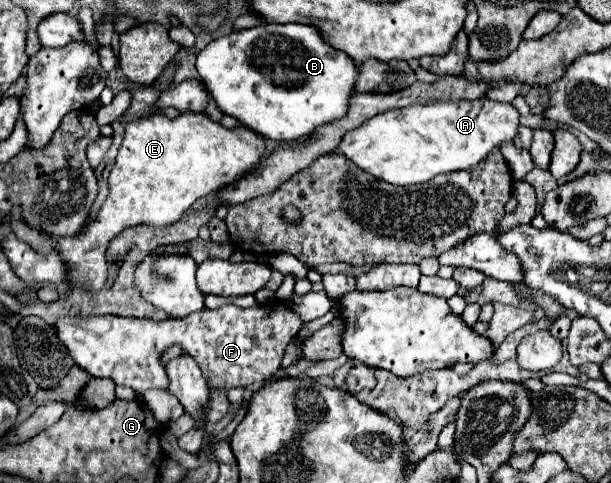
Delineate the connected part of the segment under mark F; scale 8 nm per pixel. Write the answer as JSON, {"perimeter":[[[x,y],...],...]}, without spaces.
{"perimeter":[[[274,299],[272,303],[256,305],[250,309],[242,309],[236,305],[222,305],[220,309],[214,309],[214,311],[204,309],[182,319],[162,319],[162,321],[118,317],[118,315],[104,315],[104,317],[94,315],[94,317],[76,317],[76,319],[64,317],[56,323],[56,329],[58,329],[60,341],[68,347],[78,367],[88,371],[92,377],[108,377],[116,385],[130,387],[140,395],[148,389],[168,391],[170,379],[166,371],[166,361],[162,361],[162,353],[172,345],[180,345],[184,355],[196,359],[210,389],[220,389],[220,391],[230,391],[234,387],[246,389],[252,383],[268,381],[268,377],[272,377],[280,369],[284,351],[288,343],[298,335],[302,325],[304,321],[298,317],[298,313],[294,313],[286,303]]]}

